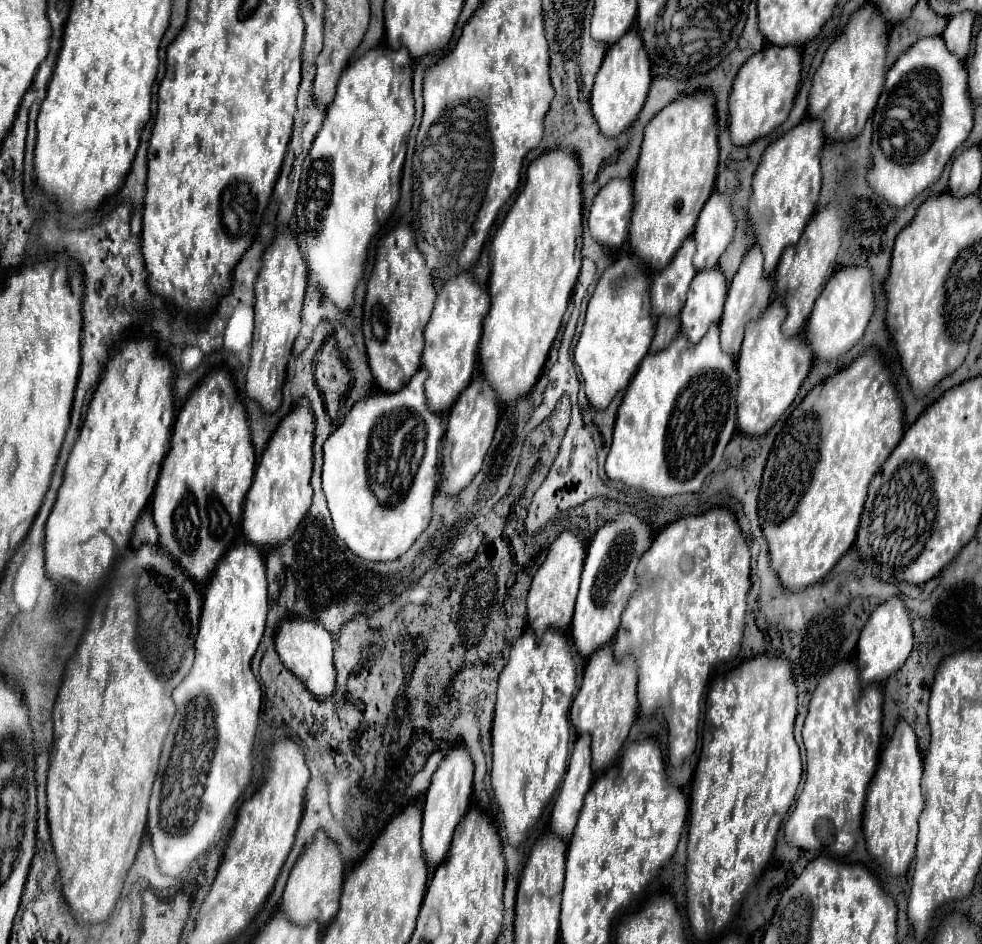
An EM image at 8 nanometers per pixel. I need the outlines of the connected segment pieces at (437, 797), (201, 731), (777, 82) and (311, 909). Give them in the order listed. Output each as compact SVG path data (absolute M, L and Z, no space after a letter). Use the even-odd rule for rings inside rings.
M464 746L452 748L442 764L438 766L432 784L424 798L424 822L422 822L422 850L426 862L436 868L442 858L446 858L452 842L452 834L458 826L458 822L464 818L470 798L472 798L472 776L474 776L474 762Z
M236 544L218 562L208 582L200 628L196 634L196 658L190 674L176 686L172 696L174 702L178 704L178 714L182 714L182 718L180 722L172 724L170 734L164 742L158 776L150 796L148 832L158 866L166 876L182 874L192 864L194 858L198 858L212 846L222 822L226 820L232 806L236 804L236 800L250 782L254 766L252 748L262 708L262 684L252 674L250 662L264 634L266 612L268 612L268 584L264 556L252 544ZM200 696L206 698L208 706L192 706Z
M766 46L750 56L738 70L728 98L730 138L736 146L748 146L780 126L794 104L800 82L800 50L794 46Z
M318 830L316 840L302 852L302 856L298 858L298 862L294 864L294 868L290 872L288 884L286 884L282 900L280 900L280 910L294 924L318 922L318 924L326 926L338 914L342 880L344 880L344 862L342 862L340 850L322 830Z

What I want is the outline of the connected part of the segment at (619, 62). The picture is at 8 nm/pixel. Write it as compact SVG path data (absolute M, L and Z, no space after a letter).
M630 30L616 44L608 48L592 88L592 98L590 98L592 114L604 136L622 134L638 118L646 102L650 82L652 82L652 70L650 70L650 60L642 46L642 38L636 30Z

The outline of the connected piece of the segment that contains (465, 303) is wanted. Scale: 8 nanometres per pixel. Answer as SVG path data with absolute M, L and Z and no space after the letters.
M462 272L456 278L446 280L444 286L440 288L432 318L426 324L426 346L422 352L422 366L428 370L426 404L430 406L430 410L440 412L440 414L448 412L452 408L452 404L458 400L458 394L462 394L462 390L466 390L466 386L470 384L470 378L476 368L476 350L478 350L478 342L480 342L480 334L482 334L482 322L484 322L484 316L488 314L488 310L490 310L488 290L484 286L480 286L470 272Z

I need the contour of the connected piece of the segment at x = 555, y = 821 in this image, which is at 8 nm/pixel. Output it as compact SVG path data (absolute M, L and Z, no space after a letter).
M578 736L550 816L550 830L566 842L572 838L578 814L584 804L584 796L592 786L592 778L594 774L590 766L590 736Z

